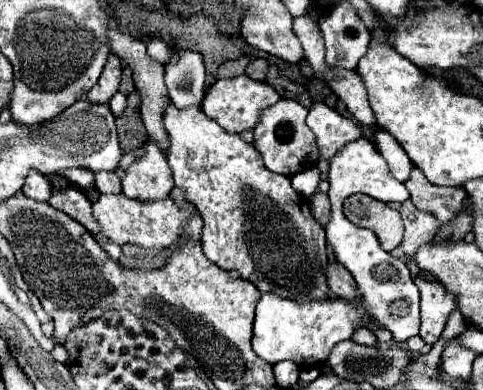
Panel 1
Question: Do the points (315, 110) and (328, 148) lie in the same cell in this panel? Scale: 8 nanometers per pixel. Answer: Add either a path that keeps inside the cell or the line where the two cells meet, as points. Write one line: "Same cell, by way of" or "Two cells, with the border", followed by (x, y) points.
Same cell, by way of (321, 129)

